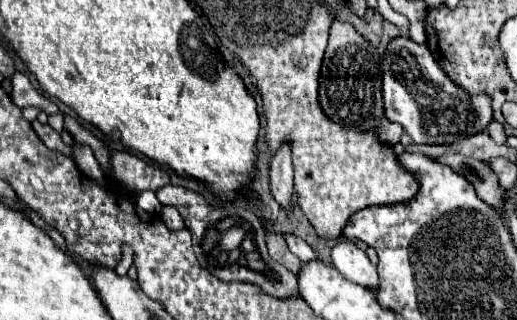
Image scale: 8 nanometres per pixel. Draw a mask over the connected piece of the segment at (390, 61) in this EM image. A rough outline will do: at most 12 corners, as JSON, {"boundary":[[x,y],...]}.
{"boundary":[[399,35],[381,61],[385,117],[417,145],[493,119],[429,47]]}

